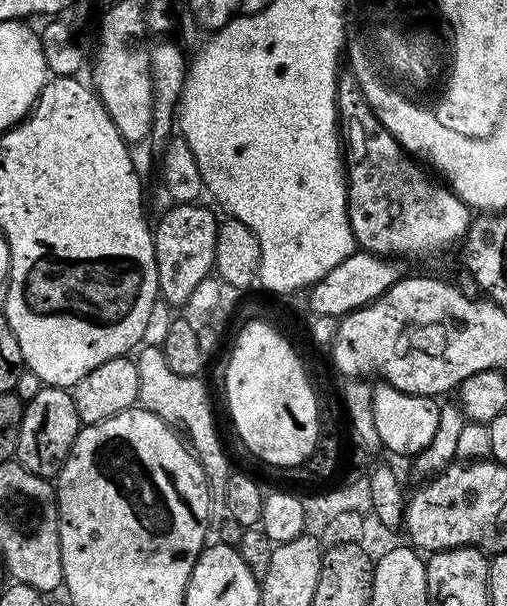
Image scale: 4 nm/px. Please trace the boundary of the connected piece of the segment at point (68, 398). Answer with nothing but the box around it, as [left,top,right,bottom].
[16,385,83,479]

